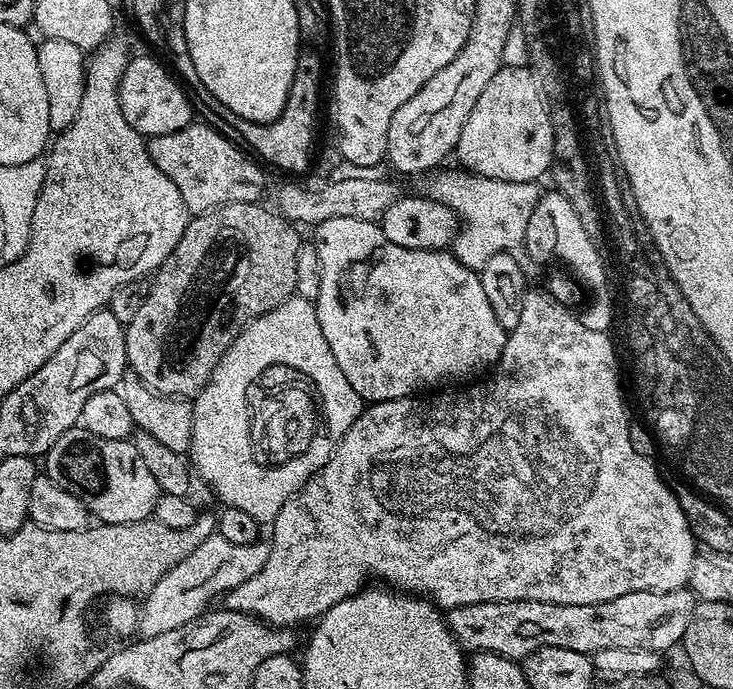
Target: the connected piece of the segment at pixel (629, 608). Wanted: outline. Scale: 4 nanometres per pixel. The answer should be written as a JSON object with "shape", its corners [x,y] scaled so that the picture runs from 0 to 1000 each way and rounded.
{"shape":[[[937,852],[918,859],[861,859],[849,862],[849,868],[832,868],[832,874],[816,874],[805,880],[772,880],[771,877],[729,874],[727,871],[658,874],[652,878],[652,888],[655,888],[655,936],[652,940],[653,945],[673,946],[705,961],[712,961],[729,943],[745,938],[789,943],[798,949],[828,943],[834,939],[868,939],[906,949],[910,940],[917,940],[921,935],[924,939],[932,930],[951,875],[950,865]]]}

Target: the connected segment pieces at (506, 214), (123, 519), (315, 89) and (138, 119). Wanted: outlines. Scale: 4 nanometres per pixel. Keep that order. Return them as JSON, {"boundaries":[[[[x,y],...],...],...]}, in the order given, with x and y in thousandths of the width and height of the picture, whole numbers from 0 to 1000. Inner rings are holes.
{"boundaries":[[[[626,248],[591,251],[578,279],[585,289],[603,293],[621,309],[625,335],[619,344],[619,369],[637,389],[652,395],[674,369],[714,358],[719,324],[742,279],[735,263],[690,264]]],[[[108,618],[90,624],[90,630],[68,647],[59,663],[57,679],[75,702],[104,716],[104,721],[138,761],[171,761],[203,753],[221,718],[216,700],[210,700],[179,637],[134,636]]],[[[434,83],[409,86],[404,91],[401,119],[396,125],[390,154],[382,170],[366,180],[342,180],[311,157],[299,154],[278,157],[274,163],[271,158],[271,173],[292,189],[297,189],[297,194],[303,194],[310,203],[332,212],[362,239],[372,238],[387,250],[415,250],[424,241],[426,219],[431,215],[431,173],[437,168],[437,109],[441,104],[442,93]]],[[[181,80],[166,107],[164,120],[166,165],[172,165],[172,177],[177,177],[177,183],[183,183],[183,189],[188,189],[198,200],[237,194],[265,174],[265,157],[262,163],[261,148],[251,141],[252,129],[243,120],[241,112],[228,97],[225,99],[207,81]]]]}

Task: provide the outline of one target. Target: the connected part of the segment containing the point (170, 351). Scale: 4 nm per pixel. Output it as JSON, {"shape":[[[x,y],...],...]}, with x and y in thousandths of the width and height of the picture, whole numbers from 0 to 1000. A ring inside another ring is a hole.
{"shape":[[[359,295],[347,296],[302,296],[300,300],[289,303],[288,308],[276,308],[263,312],[258,318],[254,334],[237,357],[237,363],[226,376],[220,380],[206,402],[202,425],[188,448],[188,457],[183,460],[183,467],[177,467],[169,478],[169,501],[172,502],[172,520],[179,544],[186,546],[207,569],[216,569],[220,575],[236,578],[262,578],[269,569],[274,569],[281,560],[281,554],[289,546],[289,540],[297,531],[303,514],[319,496],[319,491],[341,466],[349,464],[357,456],[374,450],[393,434],[404,421],[404,393],[407,392],[407,363],[412,353],[412,344],[404,338],[405,327],[394,322],[382,312],[381,306],[359,302]]]}

